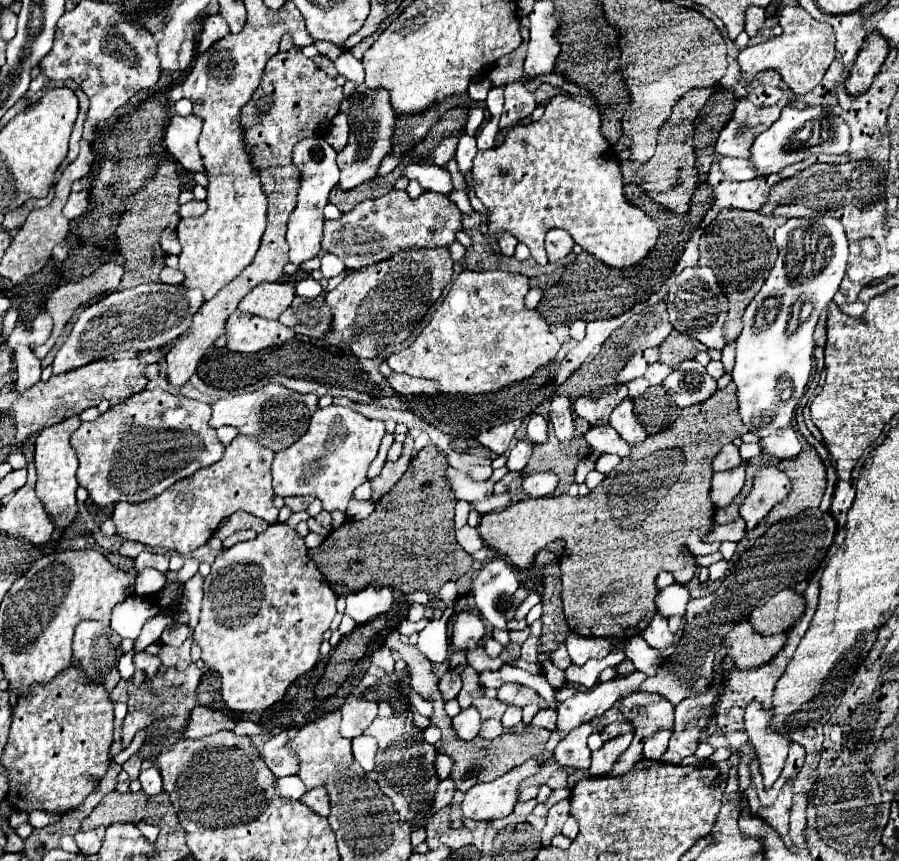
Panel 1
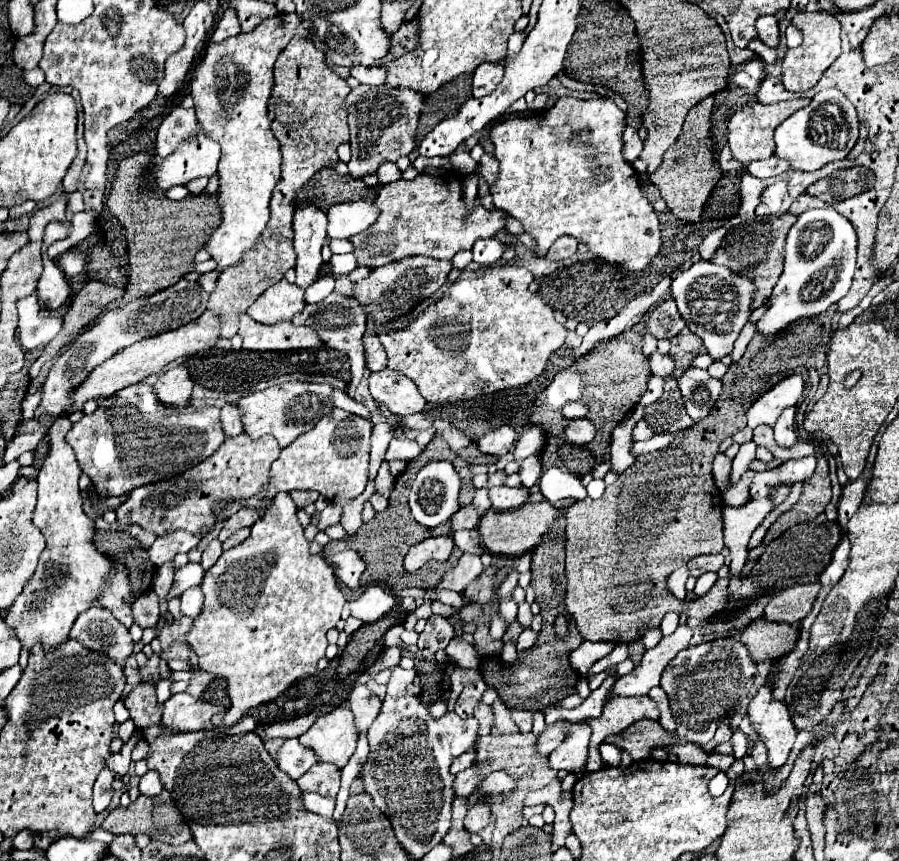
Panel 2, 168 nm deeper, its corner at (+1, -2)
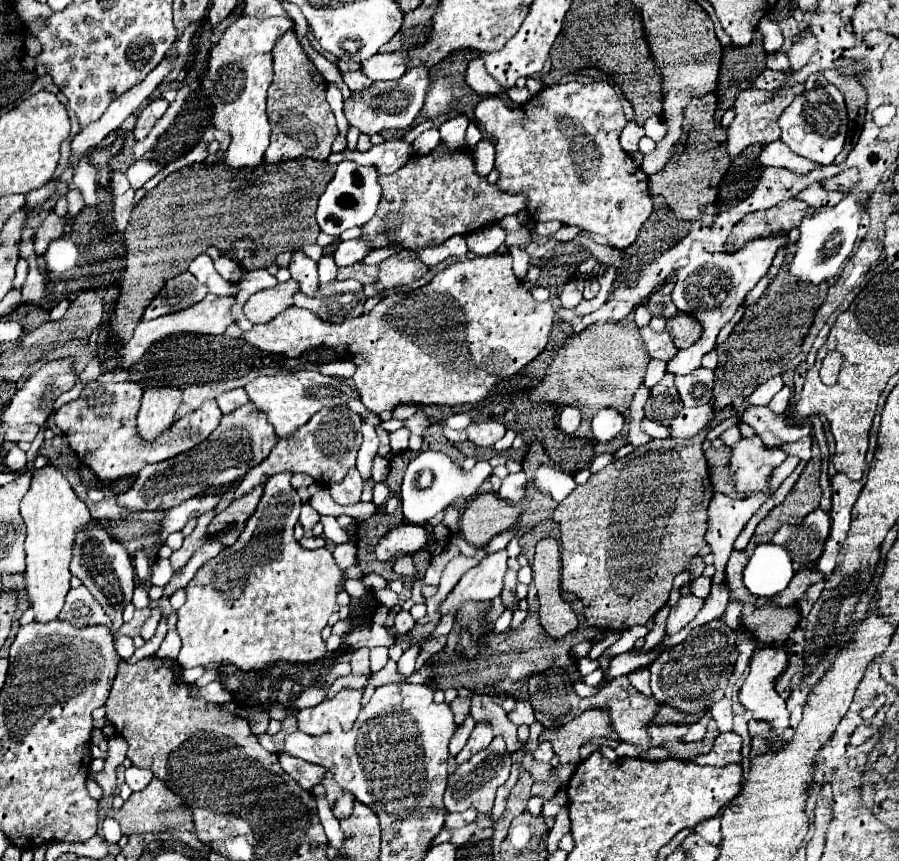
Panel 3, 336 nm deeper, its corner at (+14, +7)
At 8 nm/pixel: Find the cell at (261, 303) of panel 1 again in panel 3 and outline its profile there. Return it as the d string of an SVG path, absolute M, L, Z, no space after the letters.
M287 280L287 282L279 282L275 288L255 292L245 304L245 316L253 324L269 322L271 318L275 318L293 304L293 294L297 290L299 290L297 282Z

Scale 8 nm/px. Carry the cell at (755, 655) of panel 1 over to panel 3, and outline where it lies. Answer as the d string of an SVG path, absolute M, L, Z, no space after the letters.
M767 604L755 608L751 616L743 618L743 628L761 644L783 644L797 626L797 620L799 612L795 608Z

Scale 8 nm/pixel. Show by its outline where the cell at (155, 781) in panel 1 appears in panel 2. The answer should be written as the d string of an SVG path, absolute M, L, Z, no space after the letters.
M148 771L146 775L140 777L140 785L138 785L138 789L140 789L142 795L154 797L154 795L158 795L164 787L162 787L162 783L160 783L158 773L156 773L156 771Z

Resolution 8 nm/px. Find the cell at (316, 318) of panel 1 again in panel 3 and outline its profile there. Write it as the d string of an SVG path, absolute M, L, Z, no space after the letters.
M331 280L319 286L319 298L301 292L297 292L293 298L293 306L319 314L319 318L325 322L343 322L347 318L359 316L367 300L363 286L357 280Z

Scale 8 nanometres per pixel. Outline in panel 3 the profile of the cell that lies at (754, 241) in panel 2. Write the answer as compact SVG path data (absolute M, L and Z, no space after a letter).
M793 198L769 210L747 214L741 222L733 226L729 240L725 244L725 250L737 252L741 246L745 246L753 238L761 238L765 234L775 234L775 232L789 232L791 228L801 224L801 218L809 212L813 212L811 206Z

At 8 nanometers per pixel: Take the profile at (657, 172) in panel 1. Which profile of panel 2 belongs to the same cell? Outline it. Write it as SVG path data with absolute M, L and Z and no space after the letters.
M704 99L704 103L698 103L696 107L690 109L690 113L686 115L686 123L684 123L684 131L678 137L678 143L674 143L674 147L670 147L670 151L666 151L662 167L652 173L652 183L660 189L662 199L666 201L668 209L680 217L682 221L688 223L700 223L704 205L712 193L712 189L716 187L716 183L724 177L720 163L714 159L712 153L712 139L710 139L710 127L712 127L712 105L714 99Z

